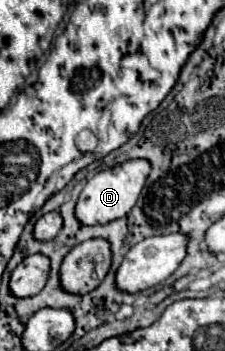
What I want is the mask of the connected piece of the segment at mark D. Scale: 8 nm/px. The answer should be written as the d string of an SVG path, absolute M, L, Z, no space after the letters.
M132 159L112 169L96 173L80 193L80 199L76 203L76 217L84 225L102 225L102 223L110 223L114 219L124 217L136 205L136 199L148 175L150 175L150 161L146 159Z

